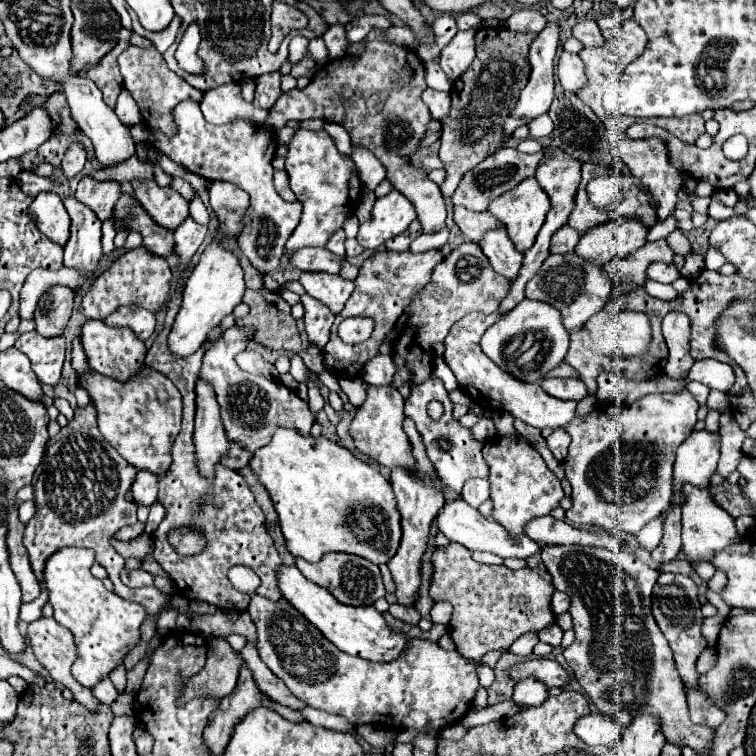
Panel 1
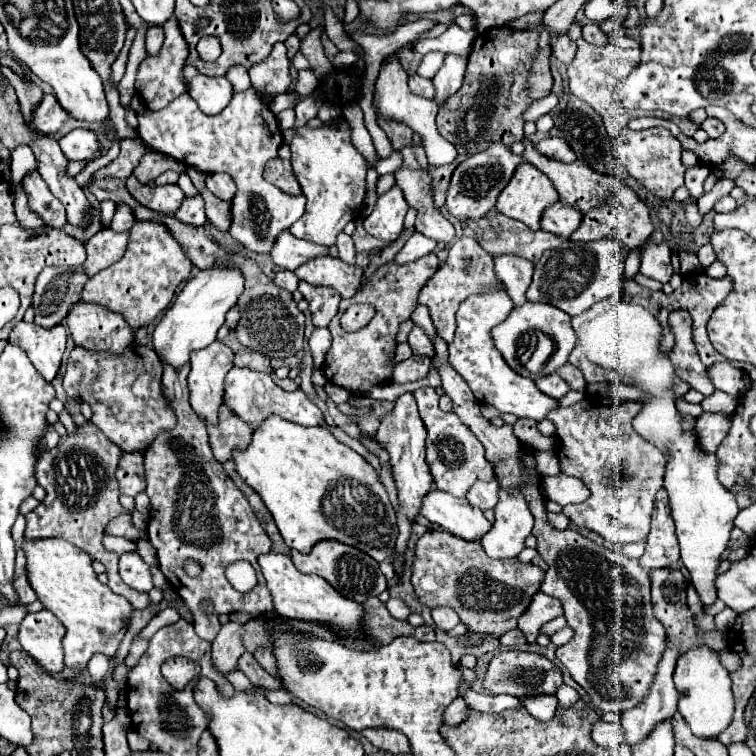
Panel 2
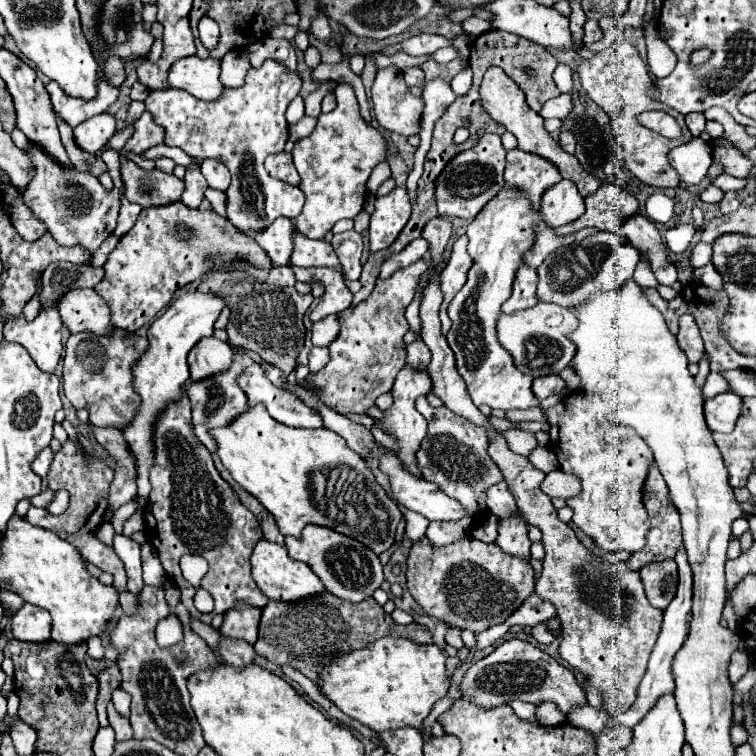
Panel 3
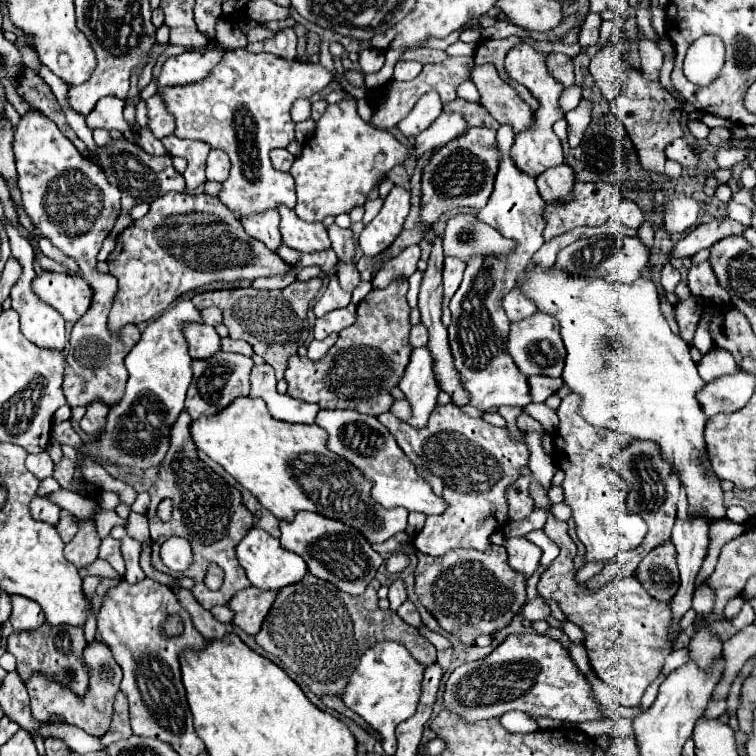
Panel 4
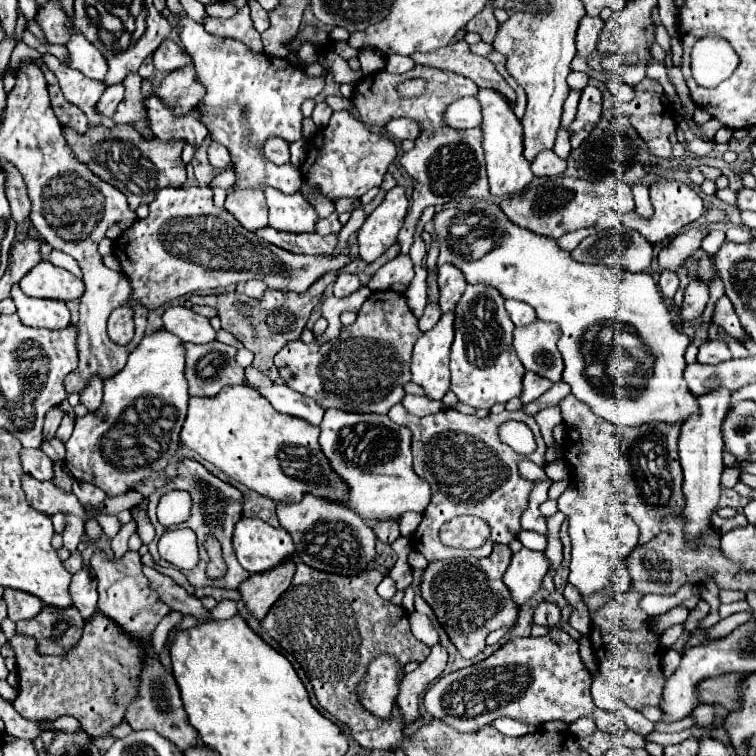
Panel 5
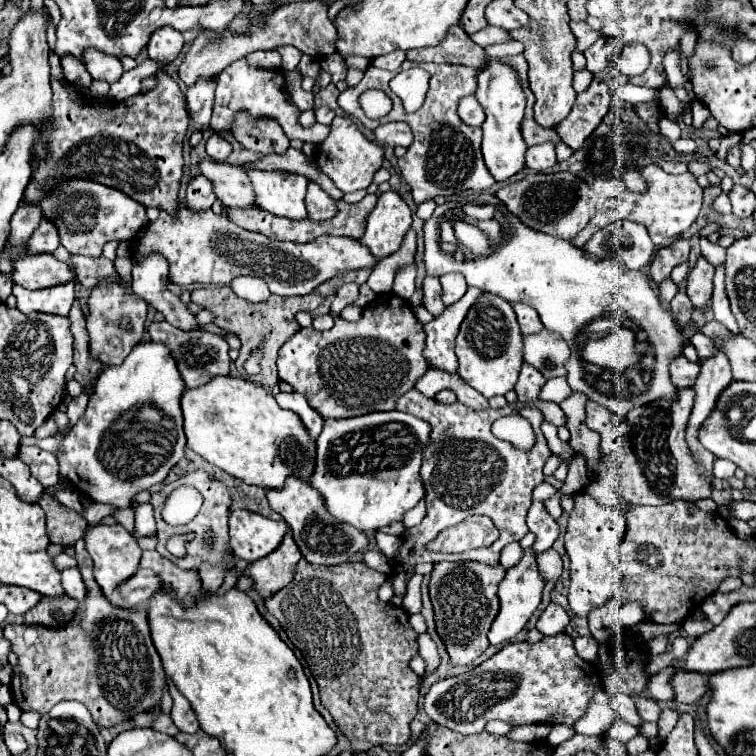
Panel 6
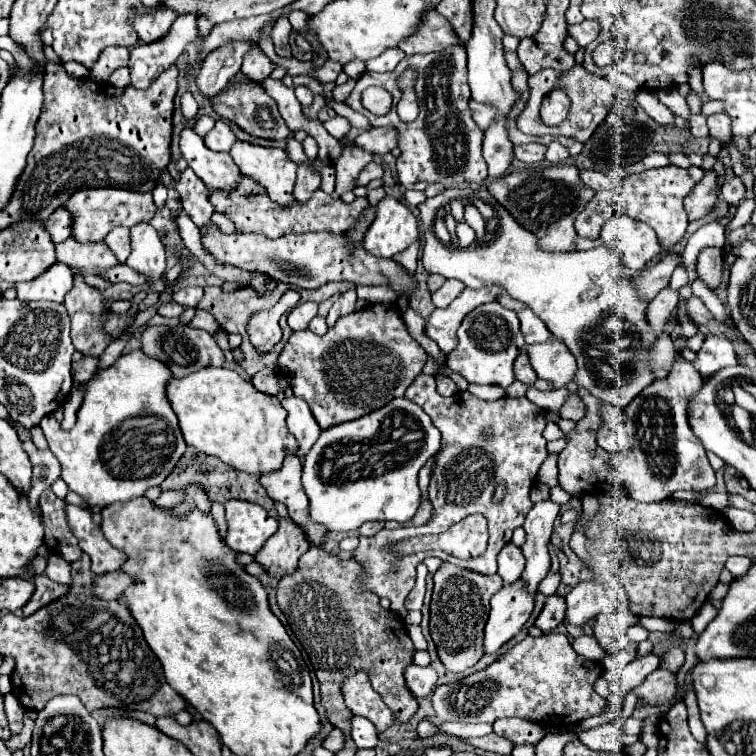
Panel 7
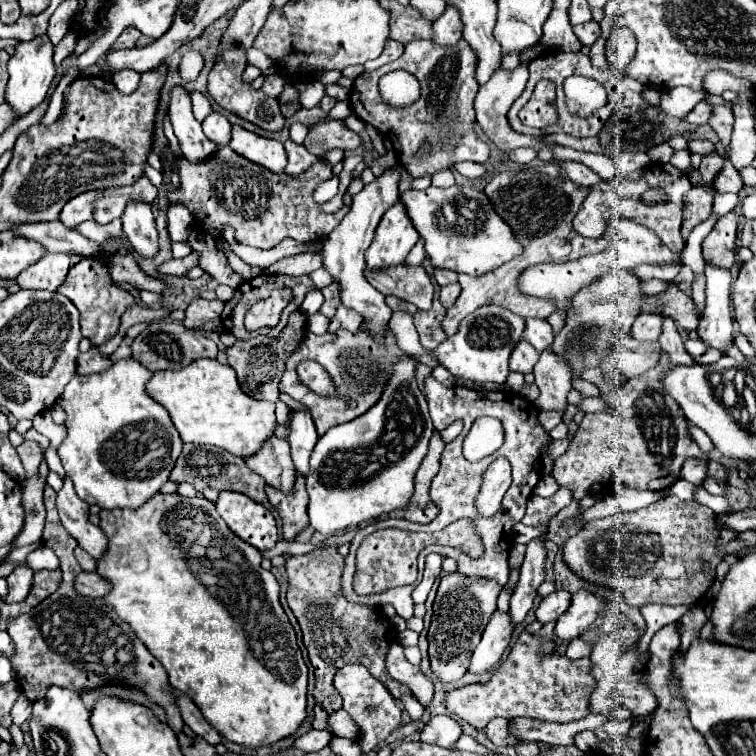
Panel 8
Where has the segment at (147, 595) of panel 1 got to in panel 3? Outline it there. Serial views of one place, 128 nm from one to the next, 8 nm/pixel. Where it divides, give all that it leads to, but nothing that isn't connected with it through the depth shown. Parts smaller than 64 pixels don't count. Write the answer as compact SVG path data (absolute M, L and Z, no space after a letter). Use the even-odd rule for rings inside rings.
M66 440L60 448L60 452L56 452L52 464L50 464L50 472L46 476L46 484L52 490L68 490L70 494L70 506L64 514L54 516L48 510L44 512L28 512L26 520L34 526L46 528L56 532L60 538L68 540L74 548L80 550L82 558L86 562L92 562L94 566L98 566L104 572L110 572L114 576L114 588L118 592L126 590L126 570L118 558L118 554L111 547L102 544L96 537L96 528L102 524L102 516L108 508L108 486L114 478L114 470L110 468L108 462L102 462L100 458L84 452L84 448L78 442Z

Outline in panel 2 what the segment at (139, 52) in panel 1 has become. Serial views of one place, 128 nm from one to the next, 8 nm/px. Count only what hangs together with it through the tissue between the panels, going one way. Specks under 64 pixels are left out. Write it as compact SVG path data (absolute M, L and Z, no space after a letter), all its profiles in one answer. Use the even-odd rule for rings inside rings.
M174 16L164 24L164 32L166 32L166 40L162 50L156 56L146 56L138 66L138 74L136 74L136 92L144 100L144 106L152 112L166 108L176 96L188 92L188 86L184 84L184 76L180 76L184 68L184 60L188 58L188 46L180 34L180 28Z

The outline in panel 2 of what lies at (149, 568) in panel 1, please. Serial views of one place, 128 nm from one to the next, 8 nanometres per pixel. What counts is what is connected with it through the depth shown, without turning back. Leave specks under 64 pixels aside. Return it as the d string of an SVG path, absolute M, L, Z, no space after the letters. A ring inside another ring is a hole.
M140 539L138 542L135 542L138 550L138 553L141 558L146 562L148 565L158 564L156 550L153 548L152 544L149 540Z

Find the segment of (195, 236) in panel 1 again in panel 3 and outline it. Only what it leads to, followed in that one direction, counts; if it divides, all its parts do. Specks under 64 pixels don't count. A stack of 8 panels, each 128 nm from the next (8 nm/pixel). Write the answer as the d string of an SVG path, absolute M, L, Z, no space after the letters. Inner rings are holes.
M190 168L186 170L186 188L184 188L184 194L182 194L182 202L184 206L188 208L200 208L202 200L204 200L204 190L208 188L200 168Z

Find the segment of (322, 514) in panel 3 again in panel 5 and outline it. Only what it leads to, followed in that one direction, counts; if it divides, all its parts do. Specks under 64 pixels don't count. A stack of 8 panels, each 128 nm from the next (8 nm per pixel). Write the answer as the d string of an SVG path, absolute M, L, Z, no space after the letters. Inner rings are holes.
M248 384L224 388L214 398L190 398L180 440L212 462L226 476L274 502L300 502L304 494L348 506L348 488L332 472L318 444L320 428L288 414L278 414L270 402Z

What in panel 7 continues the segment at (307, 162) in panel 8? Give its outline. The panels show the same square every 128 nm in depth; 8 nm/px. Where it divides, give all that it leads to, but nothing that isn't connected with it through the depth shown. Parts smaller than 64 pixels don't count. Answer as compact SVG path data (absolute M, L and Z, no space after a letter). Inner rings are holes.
M306 164L298 166L298 178L296 178L296 188L294 188L296 200L300 204L308 202L312 198L312 192L316 192L318 188L320 188L320 174Z

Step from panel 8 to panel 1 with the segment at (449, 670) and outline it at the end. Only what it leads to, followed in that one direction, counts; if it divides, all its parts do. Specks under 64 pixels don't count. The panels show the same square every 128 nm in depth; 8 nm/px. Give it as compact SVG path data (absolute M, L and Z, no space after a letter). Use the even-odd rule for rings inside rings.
M448 544L446 548L436 548L434 556L434 578L430 586L430 596L438 600L446 600L454 606L454 616L450 620L448 632L456 644L456 650L468 660L480 660L490 650L510 650L512 642L518 640L526 632L540 632L542 628L550 626L556 618L550 606L554 588L552 578L546 570L508 570L506 566L486 566L472 560L472 552L462 548L460 544Z

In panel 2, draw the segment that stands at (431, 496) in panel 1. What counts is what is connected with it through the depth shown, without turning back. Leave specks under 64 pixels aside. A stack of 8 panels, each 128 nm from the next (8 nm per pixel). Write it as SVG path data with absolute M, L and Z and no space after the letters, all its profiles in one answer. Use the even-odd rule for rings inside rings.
M402 394L392 410L392 416L388 414L384 418L384 422L380 424L378 432L376 432L376 440L380 440L380 444L384 444L388 448L390 454L390 464L392 464L392 476L396 482L396 490L398 490L398 540L396 540L396 558L400 562L404 562L404 552L406 552L406 544L410 540L412 534L412 524L416 522L416 516L420 514L420 504L422 498L432 492L436 488L430 468L426 464L424 458L424 440L426 440L426 428L418 416L418 408L416 408L416 400L414 396Z

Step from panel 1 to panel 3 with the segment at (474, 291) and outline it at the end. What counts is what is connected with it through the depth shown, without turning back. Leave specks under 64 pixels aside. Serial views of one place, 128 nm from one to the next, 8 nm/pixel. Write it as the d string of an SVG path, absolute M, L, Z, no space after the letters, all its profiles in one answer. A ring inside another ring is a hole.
M468 236L456 238L456 242L452 246L450 260L448 260L446 268L440 274L440 288L442 288L442 294L444 294L444 300L442 300L442 306L440 306L442 334L446 334L450 330L450 326L452 326L452 322L450 322L448 314L446 314L446 308L448 308L450 300L456 296L456 292L466 284L468 268L472 268L472 258L468 256L466 244L468 244Z

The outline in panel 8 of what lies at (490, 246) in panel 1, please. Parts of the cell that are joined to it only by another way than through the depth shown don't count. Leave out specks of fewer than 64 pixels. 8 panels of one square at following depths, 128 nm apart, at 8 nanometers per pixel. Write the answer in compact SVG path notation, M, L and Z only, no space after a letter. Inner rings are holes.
M526 318L526 330L524 330L522 338L526 342L530 342L538 352L542 352L554 340L552 326L546 320L542 320L542 318Z

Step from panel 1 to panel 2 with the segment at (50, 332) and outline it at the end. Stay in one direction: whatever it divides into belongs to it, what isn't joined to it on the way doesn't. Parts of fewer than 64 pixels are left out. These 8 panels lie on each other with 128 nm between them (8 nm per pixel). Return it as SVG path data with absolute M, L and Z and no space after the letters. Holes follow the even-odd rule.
M44 268L36 280L34 290L34 322L42 328L52 328L62 324L68 316L72 304L80 300L80 292L88 276L82 268Z

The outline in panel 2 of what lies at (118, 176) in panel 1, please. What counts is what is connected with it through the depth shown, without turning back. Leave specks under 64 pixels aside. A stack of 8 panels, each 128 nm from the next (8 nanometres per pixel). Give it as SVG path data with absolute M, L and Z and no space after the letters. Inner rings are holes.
M146 152L146 156L140 158L140 164L134 170L134 176L140 180L140 184L150 184L167 170L181 173L186 170L186 166L182 162L174 160L174 158L160 154L160 152Z

